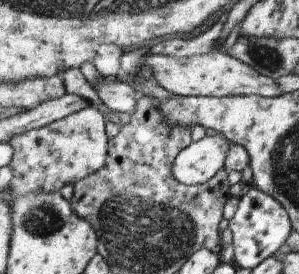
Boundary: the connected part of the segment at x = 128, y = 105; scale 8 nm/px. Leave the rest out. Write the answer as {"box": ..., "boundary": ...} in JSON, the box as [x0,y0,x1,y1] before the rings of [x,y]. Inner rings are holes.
{"box":[95,77,139,112],"boundary":[[[107,77],[97,79],[95,89],[101,102],[113,112],[129,112],[135,103],[137,105],[139,93],[127,81],[107,80]]]}

